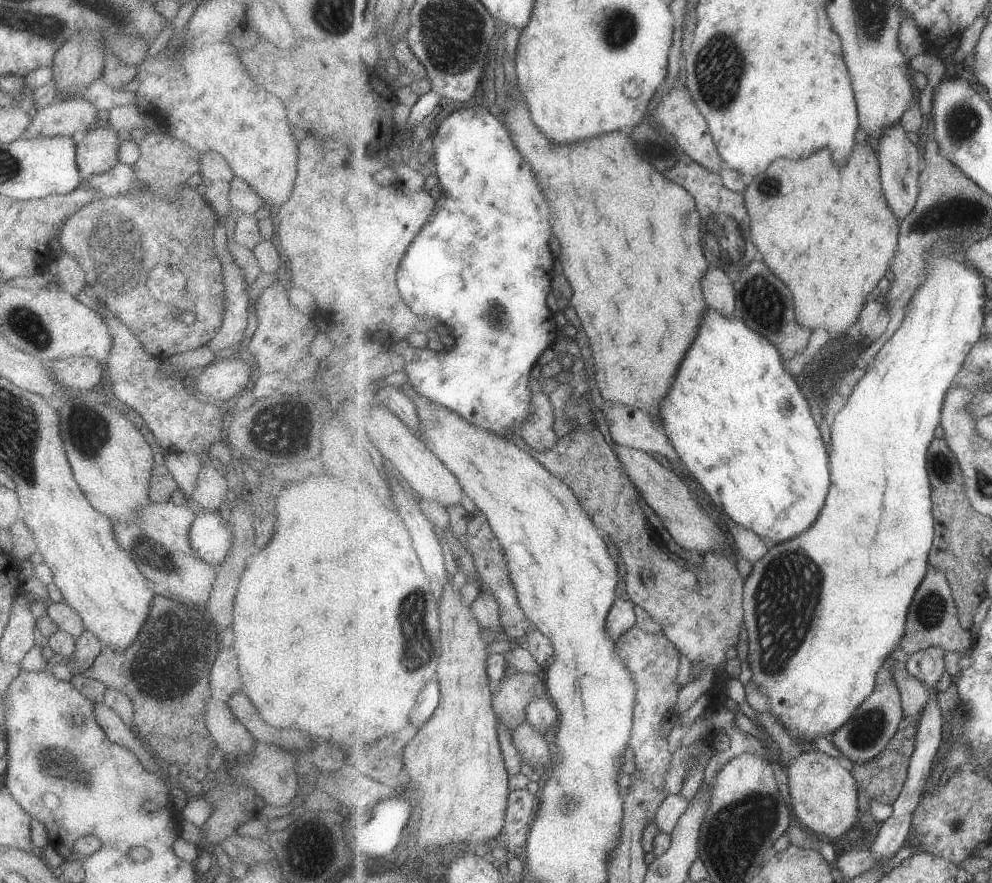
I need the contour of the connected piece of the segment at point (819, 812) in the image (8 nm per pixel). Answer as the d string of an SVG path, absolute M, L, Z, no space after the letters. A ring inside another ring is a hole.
M819 750L802 753L787 768L788 799L801 825L822 838L837 838L857 824L861 812L860 788L850 766L842 758L823 755Z

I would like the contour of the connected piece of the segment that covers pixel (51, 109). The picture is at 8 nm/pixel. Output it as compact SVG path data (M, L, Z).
M77 97L54 101L33 114L31 126L23 138L71 137L76 131L89 129L95 122L91 102Z

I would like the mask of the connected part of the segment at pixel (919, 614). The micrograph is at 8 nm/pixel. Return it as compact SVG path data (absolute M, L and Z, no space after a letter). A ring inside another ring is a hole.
M930 565L928 574L920 589L917 590L916 598L909 610L907 632L905 632L905 638L901 640L900 647L908 656L929 649L931 646L945 648L947 653L967 652L974 644L974 637L971 629L965 630L961 625L959 613L947 574L943 570L941 572L937 572L935 568L931 570Z

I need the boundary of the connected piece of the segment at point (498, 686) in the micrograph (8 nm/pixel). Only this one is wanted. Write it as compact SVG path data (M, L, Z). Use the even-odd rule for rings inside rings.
M516 669L516 673L503 675L497 683L492 683L494 710L507 730L514 733L521 726L521 722L527 720L529 702L535 700L537 696L545 697L547 688L544 683L544 675L520 672L518 669Z

